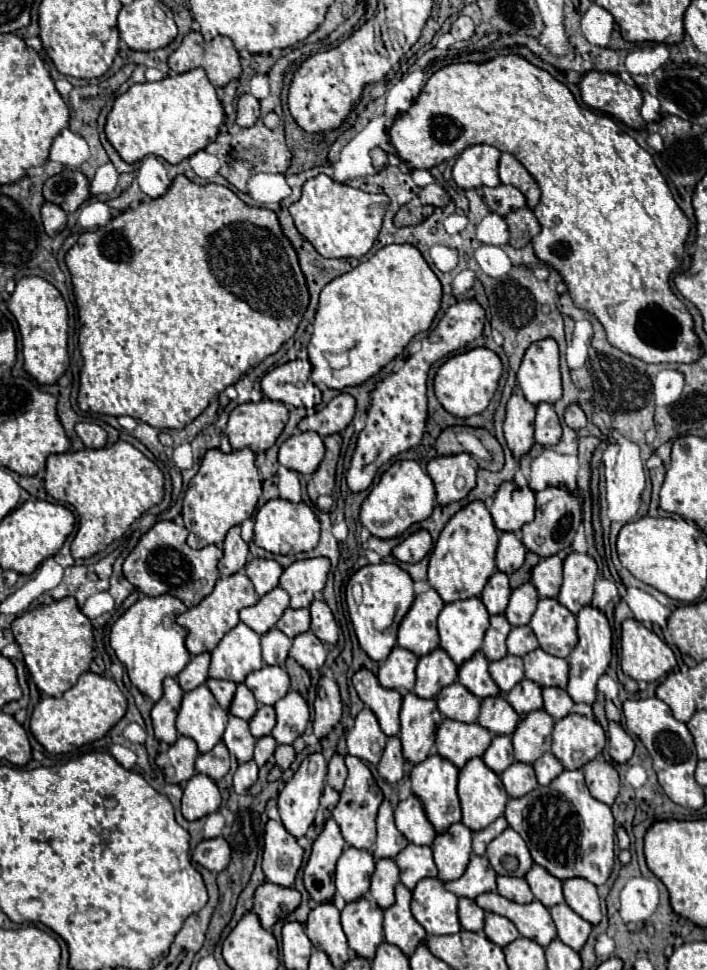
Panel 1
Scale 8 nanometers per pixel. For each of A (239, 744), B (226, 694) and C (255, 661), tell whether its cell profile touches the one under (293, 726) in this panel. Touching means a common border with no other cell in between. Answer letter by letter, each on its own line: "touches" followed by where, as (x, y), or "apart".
A: apart
B: apart
C: apart

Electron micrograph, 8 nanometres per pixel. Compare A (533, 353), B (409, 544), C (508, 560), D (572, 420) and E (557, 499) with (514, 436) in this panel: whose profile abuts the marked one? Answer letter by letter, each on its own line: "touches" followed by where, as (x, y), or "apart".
A: touches (525, 397)
B: apart
C: apart
D: apart
E: apart

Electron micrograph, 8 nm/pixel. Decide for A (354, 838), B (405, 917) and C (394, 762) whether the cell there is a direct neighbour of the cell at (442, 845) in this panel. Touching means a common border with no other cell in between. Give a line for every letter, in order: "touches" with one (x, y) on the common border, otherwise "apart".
A: apart
B: apart
C: apart

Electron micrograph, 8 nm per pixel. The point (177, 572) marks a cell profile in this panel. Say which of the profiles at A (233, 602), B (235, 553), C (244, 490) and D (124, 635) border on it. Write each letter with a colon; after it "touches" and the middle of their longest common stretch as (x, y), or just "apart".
A: touches (206, 594)
B: touches (218, 562)
C: touches (201, 547)
D: touches (170, 595)

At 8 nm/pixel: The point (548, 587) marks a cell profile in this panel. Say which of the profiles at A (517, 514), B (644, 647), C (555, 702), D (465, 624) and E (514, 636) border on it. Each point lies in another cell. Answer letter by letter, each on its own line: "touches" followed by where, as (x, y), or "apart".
A: apart
B: apart
C: apart
D: apart
E: apart

